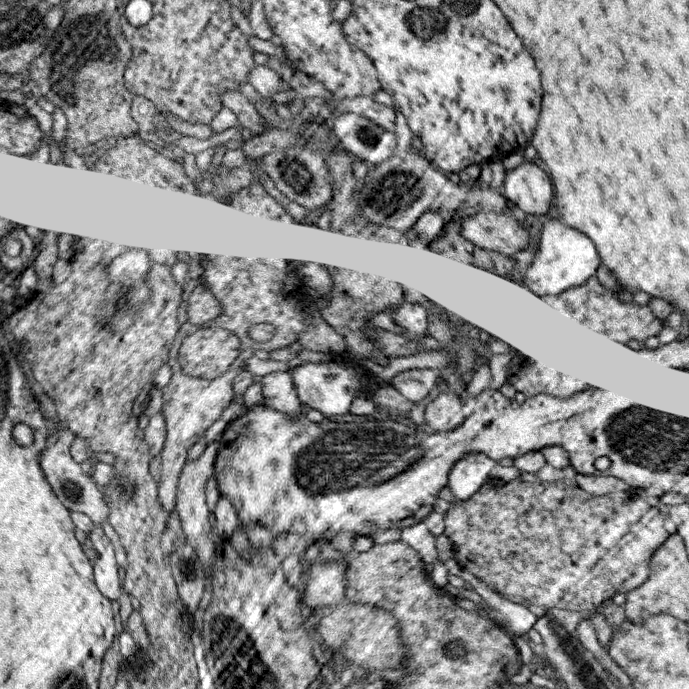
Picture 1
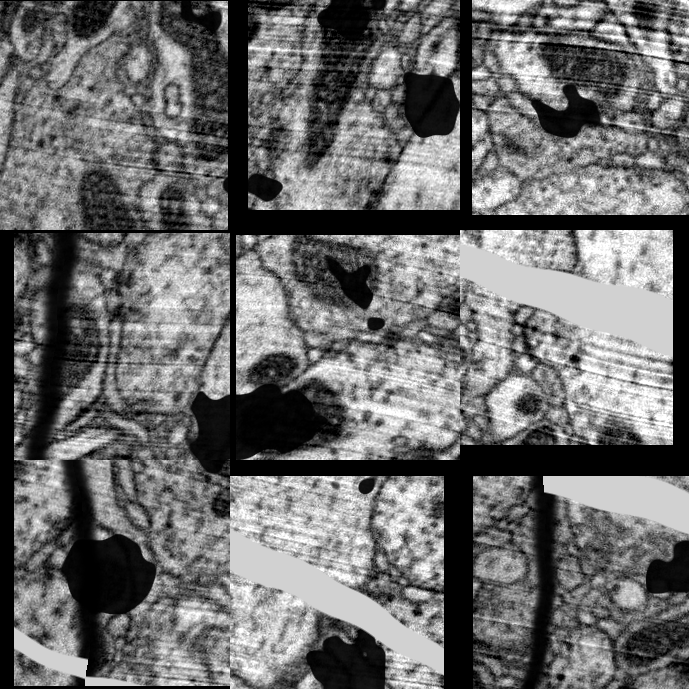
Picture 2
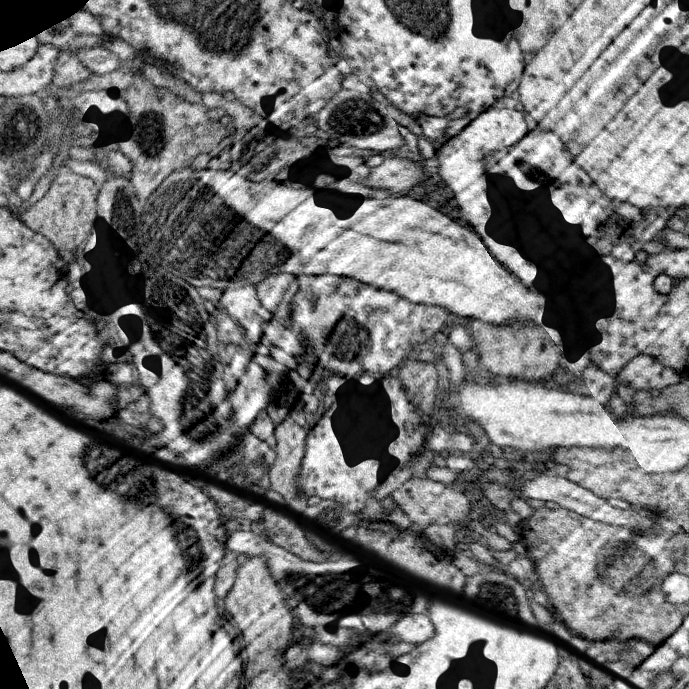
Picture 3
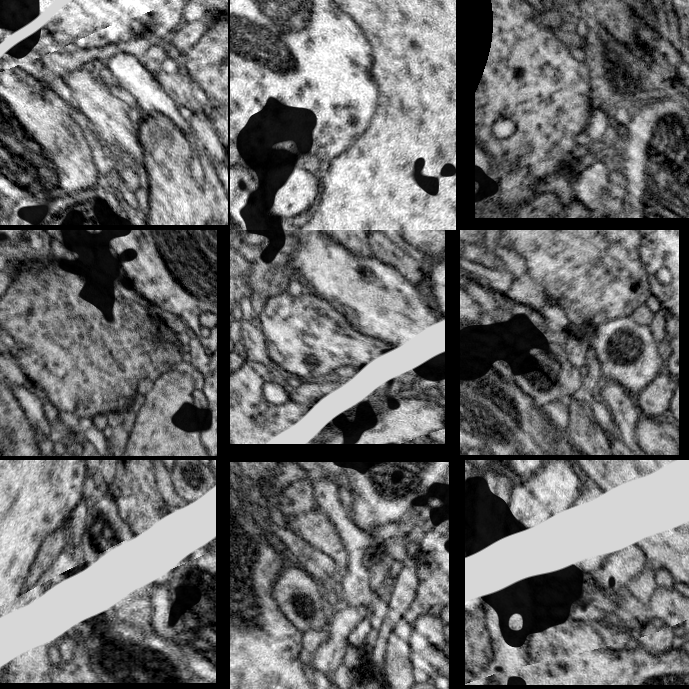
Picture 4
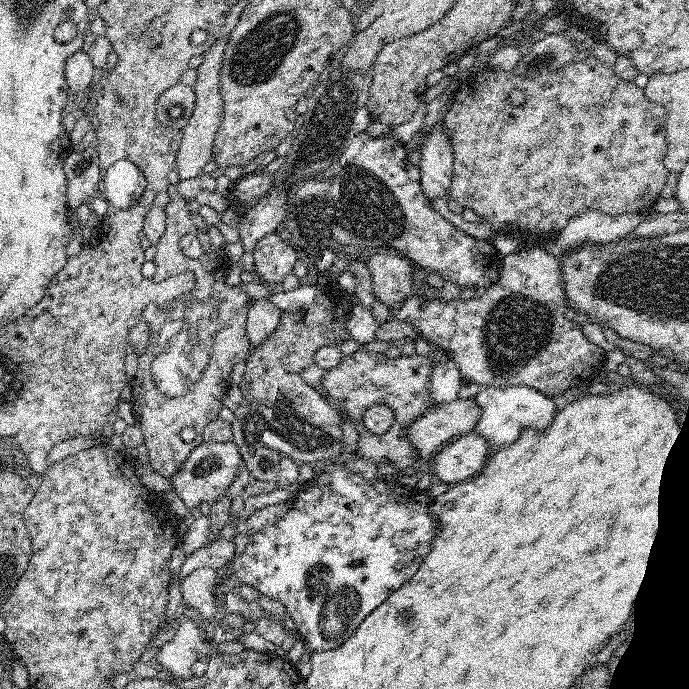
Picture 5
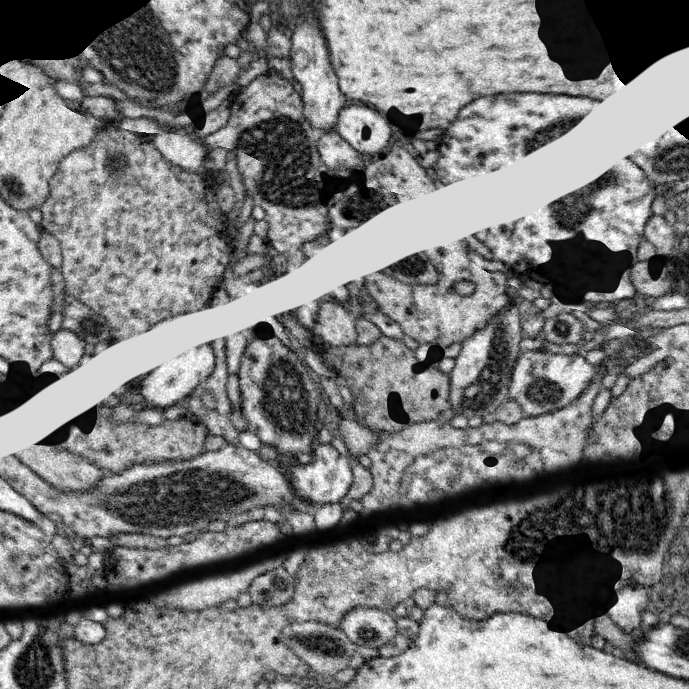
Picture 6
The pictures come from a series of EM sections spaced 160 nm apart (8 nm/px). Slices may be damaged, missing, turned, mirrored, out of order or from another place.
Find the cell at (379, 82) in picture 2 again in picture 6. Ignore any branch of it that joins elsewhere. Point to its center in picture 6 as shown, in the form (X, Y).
(624, 607)

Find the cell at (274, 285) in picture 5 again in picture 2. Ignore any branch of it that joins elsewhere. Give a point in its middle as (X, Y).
(584, 662)

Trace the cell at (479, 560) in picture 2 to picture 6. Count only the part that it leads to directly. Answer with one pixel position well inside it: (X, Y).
(335, 324)

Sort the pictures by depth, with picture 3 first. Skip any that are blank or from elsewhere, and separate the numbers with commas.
3, 4, 1, 5, 6, 2

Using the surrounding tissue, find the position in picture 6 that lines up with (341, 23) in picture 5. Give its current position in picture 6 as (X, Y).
(121, 551)

